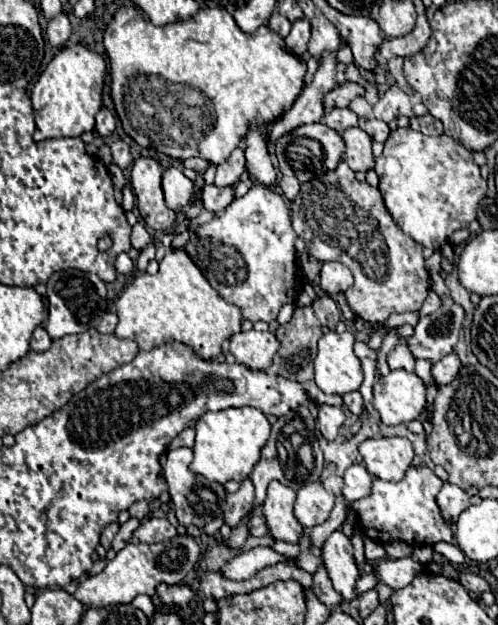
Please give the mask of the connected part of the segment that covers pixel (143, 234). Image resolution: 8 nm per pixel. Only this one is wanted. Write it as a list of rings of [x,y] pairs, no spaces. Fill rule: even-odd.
[[[136,223],[136,225],[132,227],[132,233],[130,233],[130,245],[140,251],[140,249],[144,249],[144,247],[150,245],[150,243],[152,243],[152,237],[150,237],[148,229],[146,229],[142,223]]]

